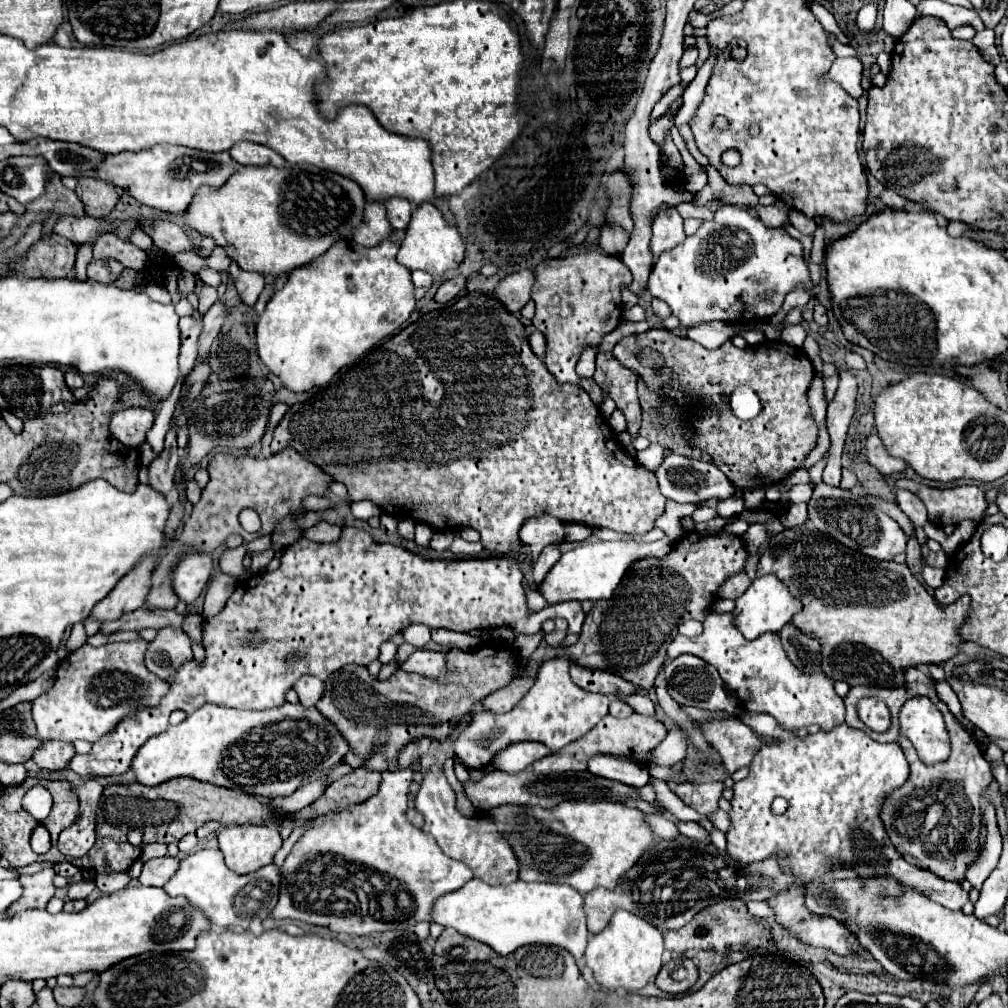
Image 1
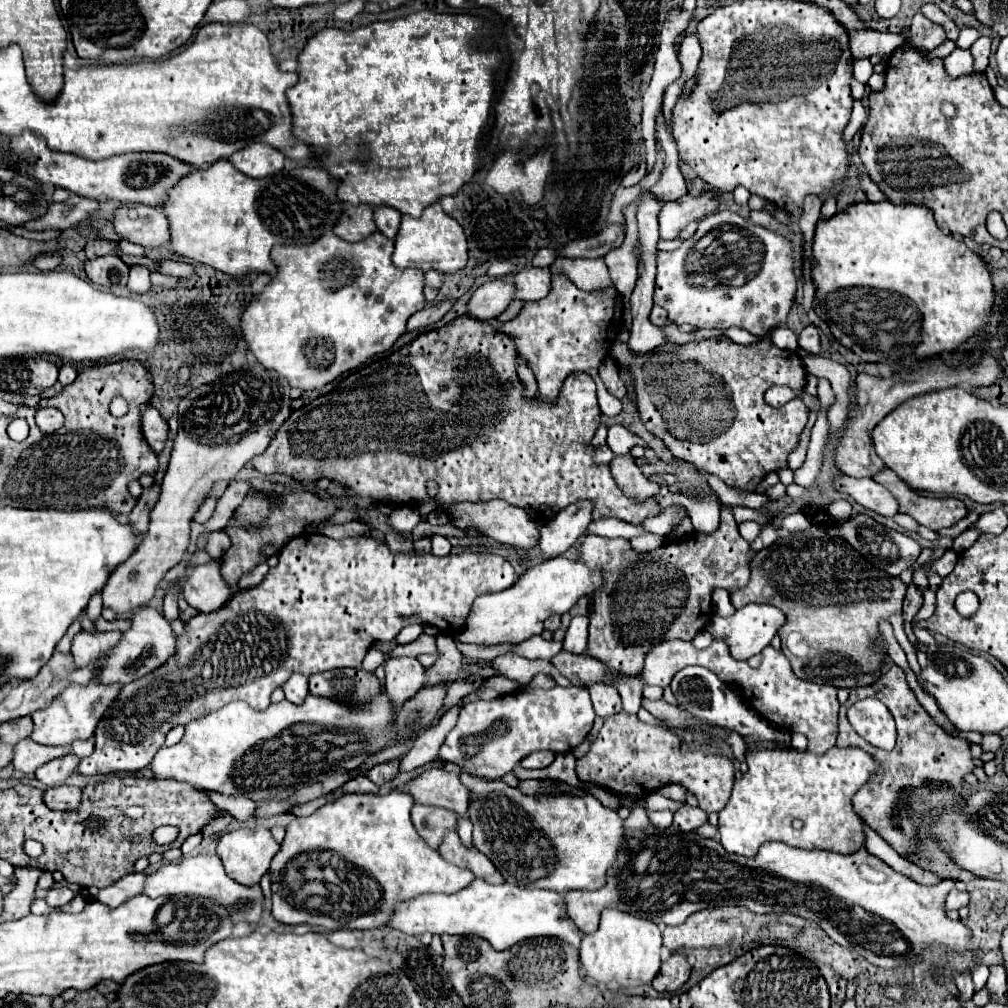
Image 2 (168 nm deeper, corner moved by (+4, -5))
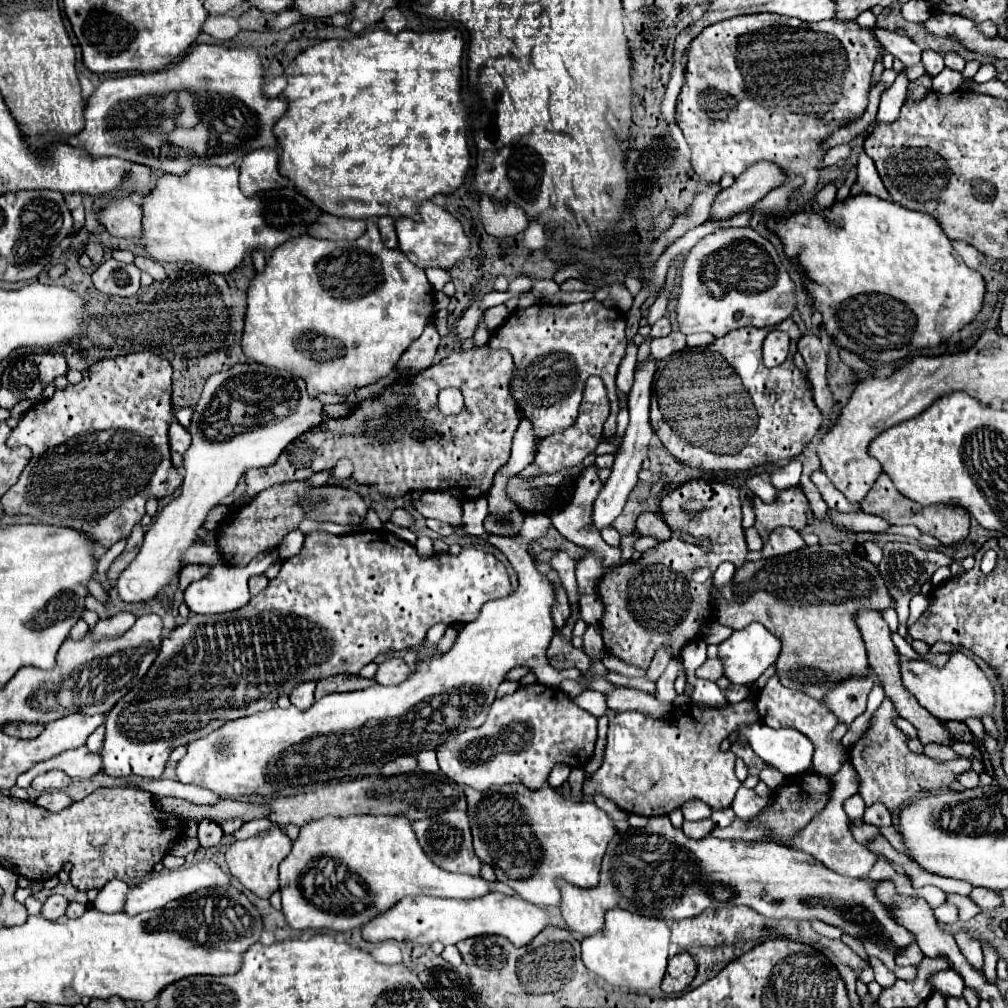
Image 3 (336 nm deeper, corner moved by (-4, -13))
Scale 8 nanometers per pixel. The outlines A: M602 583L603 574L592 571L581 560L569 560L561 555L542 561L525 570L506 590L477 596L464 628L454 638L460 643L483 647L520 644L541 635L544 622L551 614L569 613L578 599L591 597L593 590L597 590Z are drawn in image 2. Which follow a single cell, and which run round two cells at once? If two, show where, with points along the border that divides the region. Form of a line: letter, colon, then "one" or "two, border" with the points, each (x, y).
A: one

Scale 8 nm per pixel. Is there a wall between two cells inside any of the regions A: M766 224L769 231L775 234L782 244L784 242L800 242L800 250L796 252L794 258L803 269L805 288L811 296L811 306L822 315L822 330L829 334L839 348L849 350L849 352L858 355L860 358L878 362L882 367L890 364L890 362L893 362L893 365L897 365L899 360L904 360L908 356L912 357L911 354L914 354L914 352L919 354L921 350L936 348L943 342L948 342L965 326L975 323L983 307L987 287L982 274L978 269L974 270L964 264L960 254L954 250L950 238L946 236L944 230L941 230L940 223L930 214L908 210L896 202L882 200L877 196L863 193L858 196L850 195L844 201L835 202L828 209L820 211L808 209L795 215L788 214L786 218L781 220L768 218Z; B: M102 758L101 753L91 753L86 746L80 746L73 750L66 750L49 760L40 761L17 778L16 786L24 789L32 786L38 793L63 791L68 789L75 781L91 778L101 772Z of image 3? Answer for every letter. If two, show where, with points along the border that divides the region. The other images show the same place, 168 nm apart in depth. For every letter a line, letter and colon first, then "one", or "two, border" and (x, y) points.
A: one
B: two, border (75, 780), (61, 769), (54, 768), (40, 773), (30, 783), (31, 785)

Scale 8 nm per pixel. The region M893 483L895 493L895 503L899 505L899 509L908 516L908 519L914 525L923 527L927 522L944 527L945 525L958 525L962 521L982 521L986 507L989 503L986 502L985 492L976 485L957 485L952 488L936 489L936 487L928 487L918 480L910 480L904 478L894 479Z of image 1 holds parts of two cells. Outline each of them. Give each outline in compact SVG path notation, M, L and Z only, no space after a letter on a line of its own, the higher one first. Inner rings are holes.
M894 479L894 488L914 493L926 507L929 523L937 527L958 525L962 521L982 521L986 507L985 492L976 485L957 485L952 488L936 489L918 480Z
M894 488L894 493L896 497L895 503L908 516L912 524L923 527L924 524L929 522L926 507L924 507L917 495L899 488Z

